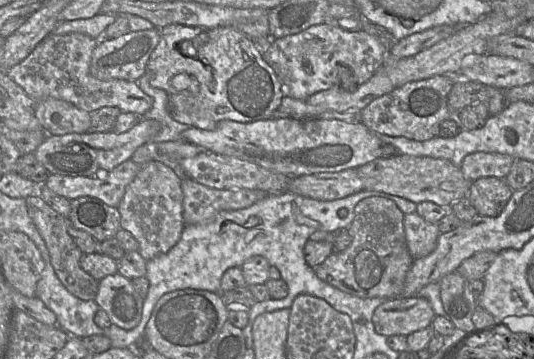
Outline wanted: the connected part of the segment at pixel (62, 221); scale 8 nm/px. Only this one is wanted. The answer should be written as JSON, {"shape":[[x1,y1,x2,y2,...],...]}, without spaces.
{"shape":[[38,190,36,193,26,198,26,207,29,217,34,222,46,244,51,265,61,283,77,298,84,301,95,301,98,293,99,281,84,271,80,265,83,253,69,234,69,227,72,225,69,217,59,214,49,206,40,196]]}

